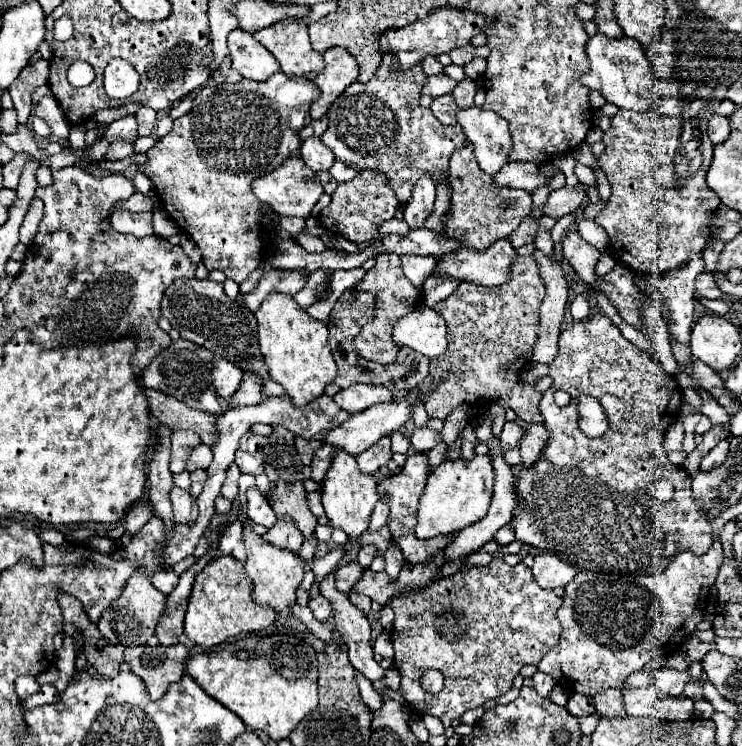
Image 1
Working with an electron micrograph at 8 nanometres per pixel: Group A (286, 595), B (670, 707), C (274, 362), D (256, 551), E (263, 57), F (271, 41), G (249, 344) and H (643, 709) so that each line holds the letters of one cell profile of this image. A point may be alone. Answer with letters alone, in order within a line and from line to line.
A D
B H
C
E
F
G

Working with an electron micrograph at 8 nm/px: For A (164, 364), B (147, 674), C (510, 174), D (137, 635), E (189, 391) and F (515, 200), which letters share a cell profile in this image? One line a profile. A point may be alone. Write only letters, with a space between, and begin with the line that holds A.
A E
B
C
D
F

